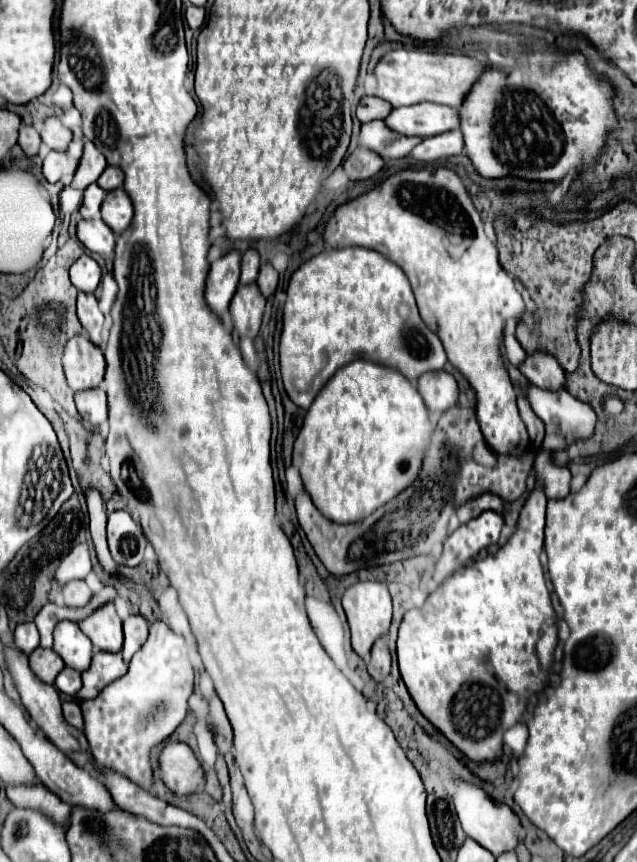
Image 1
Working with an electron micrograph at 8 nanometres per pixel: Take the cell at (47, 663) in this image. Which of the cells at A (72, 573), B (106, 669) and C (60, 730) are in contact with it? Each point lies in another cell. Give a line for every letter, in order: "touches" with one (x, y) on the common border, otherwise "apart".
A: apart
B: apart
C: touches (35, 674)

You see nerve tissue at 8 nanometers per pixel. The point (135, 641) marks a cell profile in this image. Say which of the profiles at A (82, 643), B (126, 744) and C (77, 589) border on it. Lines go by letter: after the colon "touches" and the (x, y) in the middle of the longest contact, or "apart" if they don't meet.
A: apart
B: touches (140, 647)
C: apart

